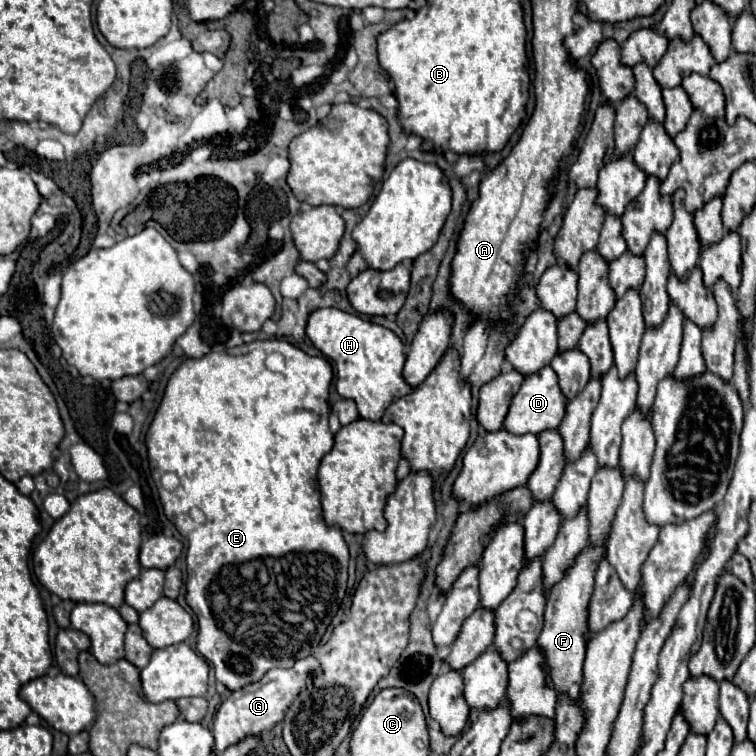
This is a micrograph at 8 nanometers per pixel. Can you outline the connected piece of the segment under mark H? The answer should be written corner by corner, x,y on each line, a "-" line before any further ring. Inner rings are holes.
320,308
310,314
306,334
334,364
338,394
352,398
362,418
380,420
394,400
412,392
412,386
402,376
406,362
404,344
392,330
338,308

